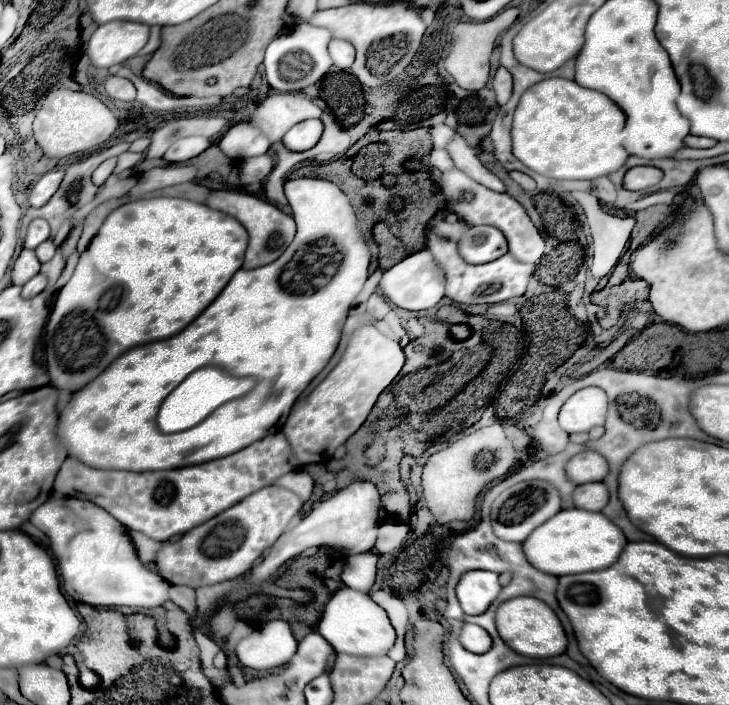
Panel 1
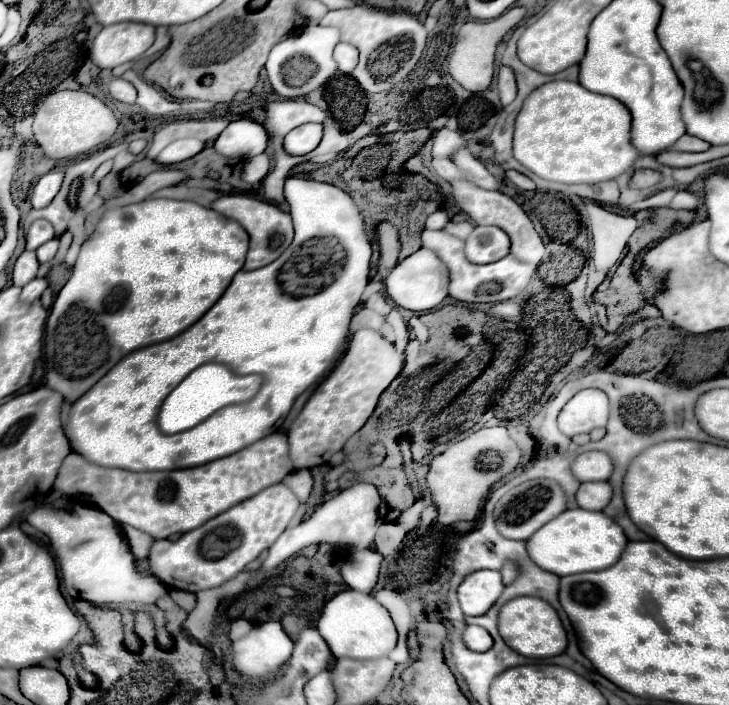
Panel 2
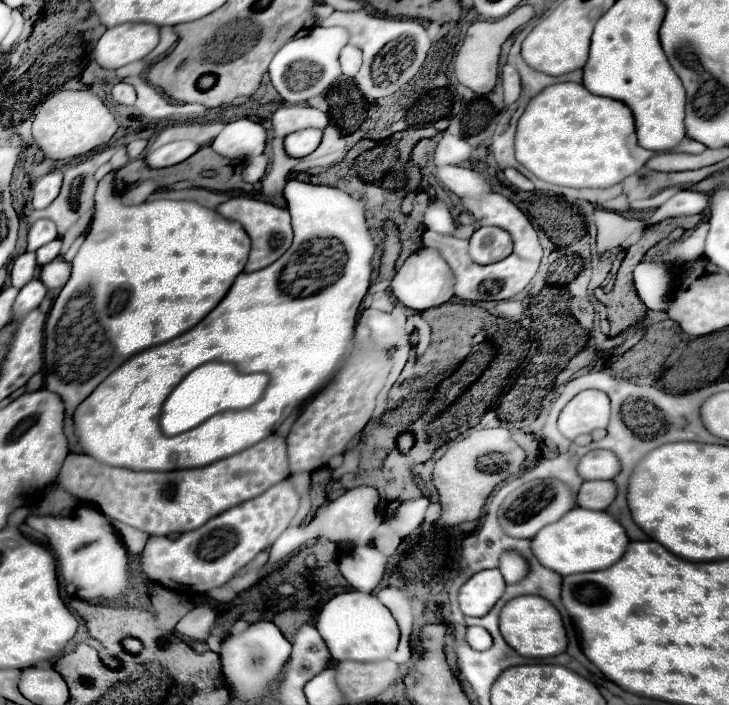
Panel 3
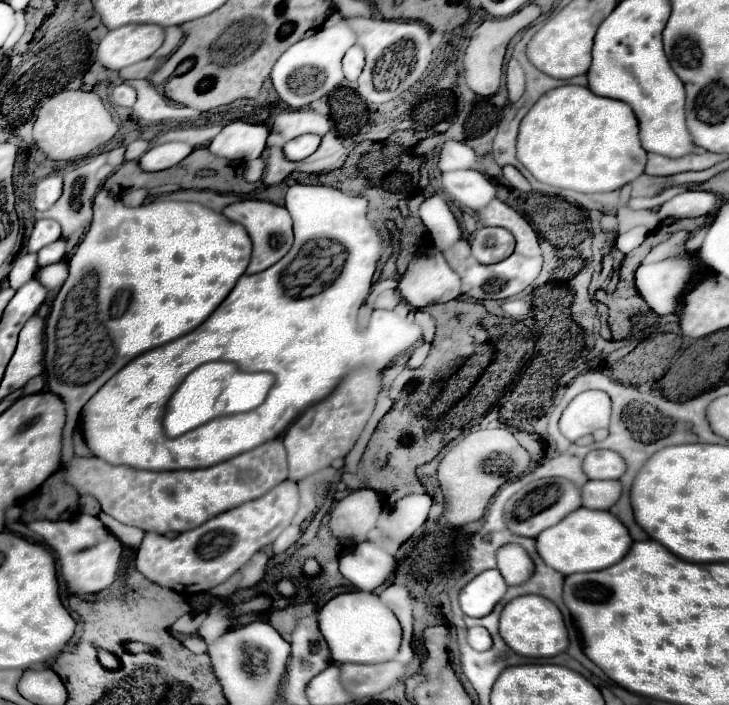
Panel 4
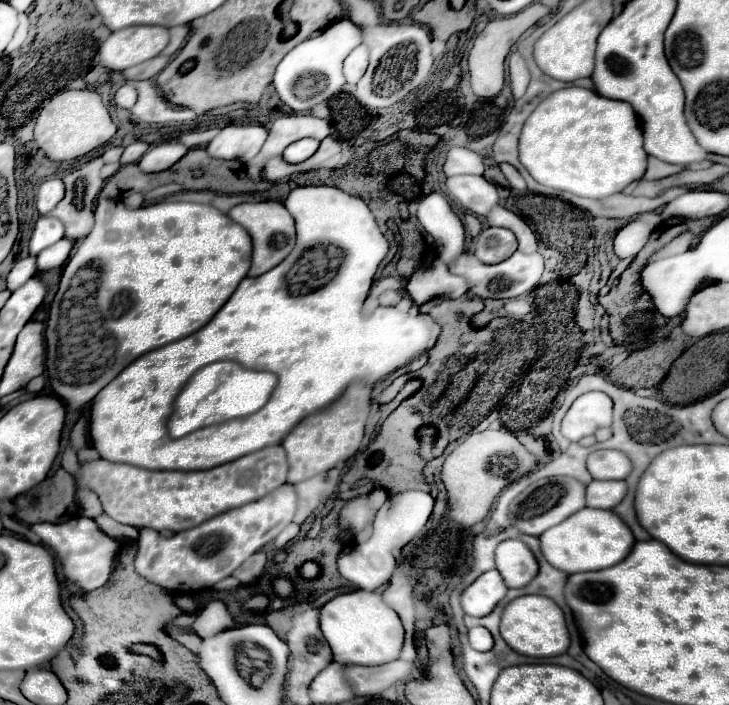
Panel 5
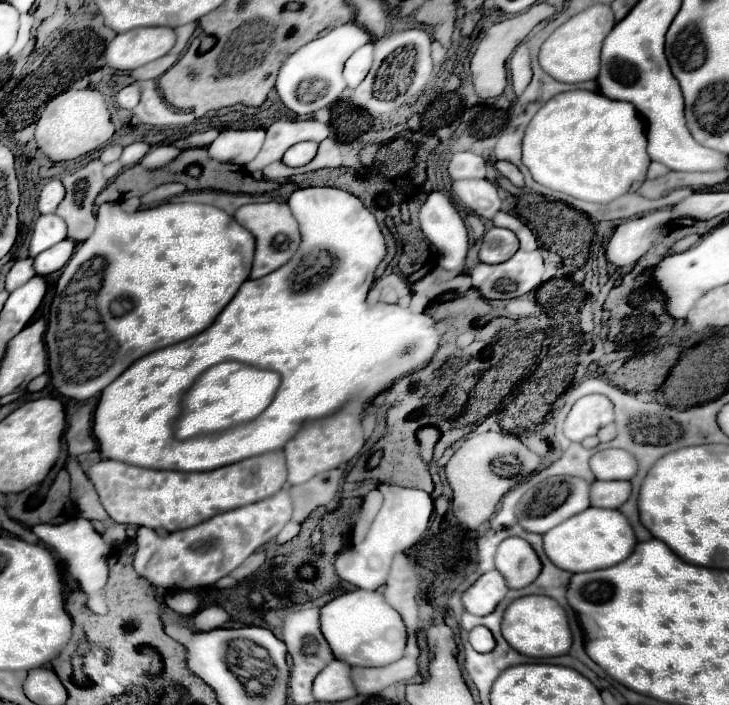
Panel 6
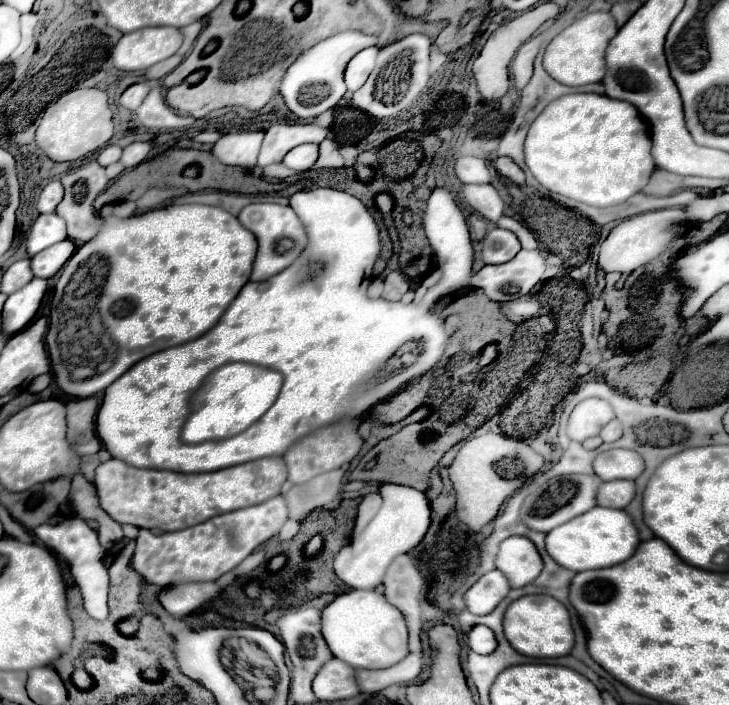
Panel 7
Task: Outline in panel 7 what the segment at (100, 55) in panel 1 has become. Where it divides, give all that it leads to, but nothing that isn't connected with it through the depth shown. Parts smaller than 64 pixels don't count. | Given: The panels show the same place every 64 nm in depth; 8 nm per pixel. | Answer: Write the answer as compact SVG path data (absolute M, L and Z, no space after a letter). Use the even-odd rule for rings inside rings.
M142 28L124 34L110 50L110 60L122 72L138 72L170 58L180 44L182 34L178 28Z

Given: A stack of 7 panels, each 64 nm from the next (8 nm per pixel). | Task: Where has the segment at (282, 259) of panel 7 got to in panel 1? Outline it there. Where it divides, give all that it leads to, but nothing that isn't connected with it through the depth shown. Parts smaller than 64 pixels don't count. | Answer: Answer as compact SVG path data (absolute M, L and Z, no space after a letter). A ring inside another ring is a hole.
M212 190L206 198L206 204L214 210L234 216L248 230L250 242L248 242L248 250L246 250L246 258L244 258L244 266L242 266L246 270L274 262L294 240L294 234L296 234L294 218L284 214L280 208L276 208L274 204L270 204L262 198L256 198L252 194L238 192L238 190Z

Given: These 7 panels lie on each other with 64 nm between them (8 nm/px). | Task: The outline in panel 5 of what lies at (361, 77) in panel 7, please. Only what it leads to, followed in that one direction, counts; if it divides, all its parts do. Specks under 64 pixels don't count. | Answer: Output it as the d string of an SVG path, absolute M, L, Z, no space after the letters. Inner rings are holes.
M360 44L344 60L346 82L348 84L356 84L360 80L360 76L364 74L364 68L366 66L368 66L368 48L364 48L364 44Z

